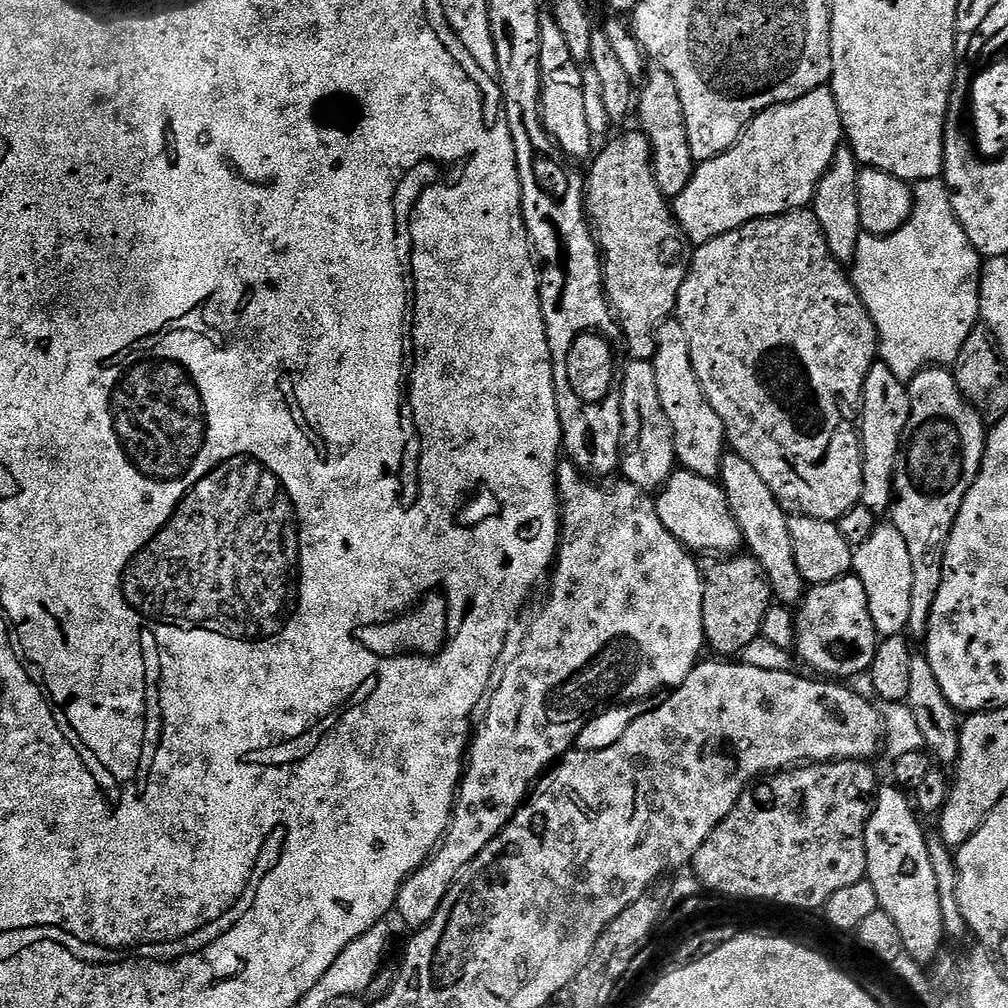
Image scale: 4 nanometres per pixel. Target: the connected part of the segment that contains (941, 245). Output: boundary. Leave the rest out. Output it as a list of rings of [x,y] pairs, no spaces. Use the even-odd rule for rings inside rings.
[[[943,179],[918,180],[910,218],[888,236],[861,234],[850,279],[876,326],[878,356],[902,381],[913,380],[923,368],[952,366],[980,320],[980,269],[982,257],[966,238],[952,205],[952,194]]]

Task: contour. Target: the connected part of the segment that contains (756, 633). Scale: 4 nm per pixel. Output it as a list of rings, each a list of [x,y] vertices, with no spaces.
[[[728,554],[723,558],[712,558],[702,568],[704,578],[704,597],[702,598],[702,626],[704,639],[709,649],[713,648],[720,658],[736,658],[750,646],[750,642],[761,639],[762,620],[766,618],[766,610],[774,603],[770,578],[766,578],[766,570],[750,554]]]

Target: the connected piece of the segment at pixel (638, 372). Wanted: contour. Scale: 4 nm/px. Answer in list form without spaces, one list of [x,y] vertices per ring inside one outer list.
[[[629,359],[627,363],[625,368],[623,365],[622,383],[620,384],[620,405],[622,406],[624,429],[622,430],[619,471],[629,484],[638,486],[646,493],[656,494],[678,468],[674,434],[670,426],[670,418],[666,418],[666,410],[662,410],[662,398],[658,396],[658,374],[654,374],[652,361]]]

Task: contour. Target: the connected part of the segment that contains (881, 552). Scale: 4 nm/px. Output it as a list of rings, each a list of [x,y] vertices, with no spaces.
[[[881,523],[874,534],[870,534],[868,541],[855,549],[854,574],[862,582],[862,586],[866,586],[866,602],[870,606],[870,618],[876,627],[877,637],[903,633],[910,622],[910,586],[914,586],[914,570],[910,566],[910,550],[906,550],[906,538],[902,538],[902,534],[898,534],[891,523]]]

